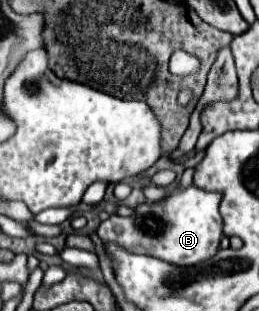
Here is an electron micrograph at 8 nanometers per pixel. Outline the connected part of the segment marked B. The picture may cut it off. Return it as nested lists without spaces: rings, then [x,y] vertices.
[[[200,187],[176,189],[156,203],[140,203],[134,207],[132,217],[110,215],[100,223],[98,235],[102,241],[114,241],[124,245],[132,253],[160,257],[176,265],[196,265],[204,259],[210,259],[224,237],[224,221],[220,215],[220,191],[204,191]]]

